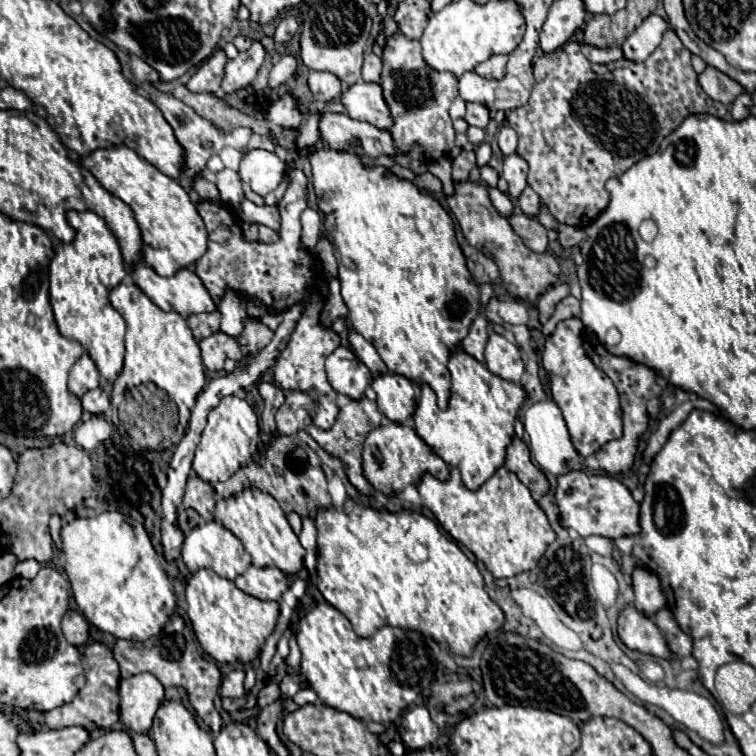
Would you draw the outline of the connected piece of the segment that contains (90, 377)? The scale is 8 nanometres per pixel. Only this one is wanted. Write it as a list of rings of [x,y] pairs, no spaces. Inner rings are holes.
[[[84,353],[76,361],[76,365],[72,367],[72,371],[70,371],[68,387],[70,387],[70,391],[74,395],[82,397],[86,391],[90,391],[90,389],[94,389],[98,385],[100,385],[100,371],[96,371],[94,359],[88,353]]]

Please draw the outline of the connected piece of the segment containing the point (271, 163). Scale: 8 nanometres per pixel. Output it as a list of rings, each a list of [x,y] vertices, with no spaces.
[[[254,149],[244,155],[238,173],[242,181],[252,187],[254,193],[266,197],[282,183],[286,175],[286,165],[276,153]]]

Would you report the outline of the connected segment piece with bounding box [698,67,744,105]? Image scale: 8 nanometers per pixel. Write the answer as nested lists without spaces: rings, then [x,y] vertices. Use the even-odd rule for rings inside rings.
[[[706,67],[706,71],[698,75],[698,83],[706,91],[706,95],[724,105],[730,105],[738,95],[744,93],[742,85],[738,85],[734,79],[714,67]]]

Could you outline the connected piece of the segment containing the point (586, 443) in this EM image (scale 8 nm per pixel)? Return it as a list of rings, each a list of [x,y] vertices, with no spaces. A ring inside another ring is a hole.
[[[572,317],[560,321],[554,333],[546,337],[542,365],[550,377],[552,399],[558,403],[568,425],[572,445],[582,457],[588,457],[594,455],[606,441],[618,439],[622,435],[622,407],[614,383],[588,357],[582,335],[584,325],[580,319]]]

